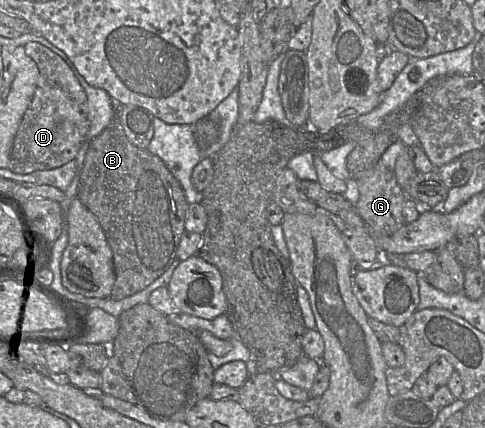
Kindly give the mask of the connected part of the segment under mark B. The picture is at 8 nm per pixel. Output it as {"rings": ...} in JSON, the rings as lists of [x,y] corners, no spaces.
{"rings":[[[117,106],[116,113],[113,119],[111,120],[111,122],[109,123],[109,125],[90,142],[89,148],[86,152],[84,163],[83,163],[83,168],[82,168],[81,178],[79,182],[79,188],[78,188],[78,195],[77,195],[77,197],[81,200],[81,202],[98,219],[102,229],[104,230],[107,241],[112,249],[113,263],[114,263],[114,270],[115,270],[115,282],[110,294],[110,298],[113,300],[123,299],[127,296],[133,295],[145,289],[147,286],[153,283],[160,275],[162,275],[168,269],[168,267],[172,264],[172,262],[176,258],[177,248],[178,248],[181,236],[183,232],[185,231],[184,223],[185,223],[185,218],[187,215],[187,210],[189,205],[185,199],[185,194],[180,183],[168,170],[164,162],[158,156],[149,152],[147,149],[141,149],[133,145],[128,140],[119,119],[118,107],[122,107],[122,106]]]}

